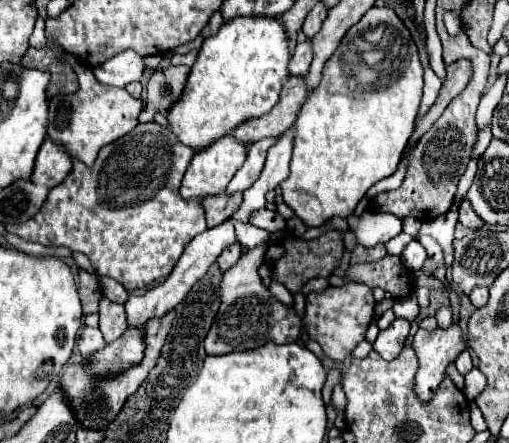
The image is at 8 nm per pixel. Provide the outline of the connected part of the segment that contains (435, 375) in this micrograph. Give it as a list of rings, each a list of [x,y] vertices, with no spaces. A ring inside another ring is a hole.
[[[455,322],[449,328],[435,328],[431,332],[419,328],[413,346],[419,358],[415,392],[427,402],[443,380],[447,364],[451,364],[457,354],[467,348],[467,338],[461,336],[461,324]]]

